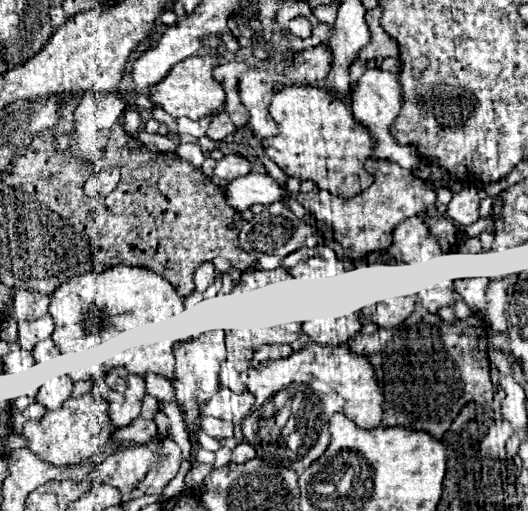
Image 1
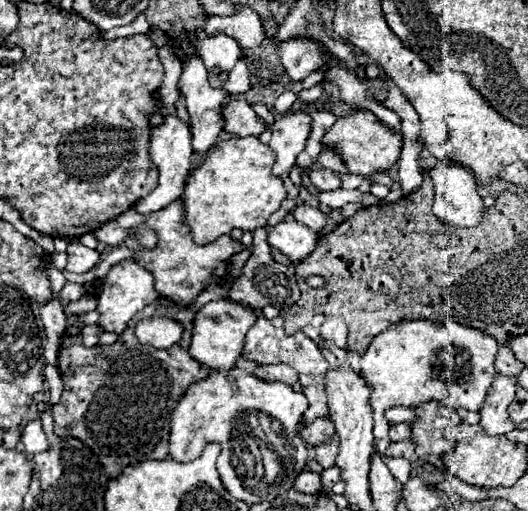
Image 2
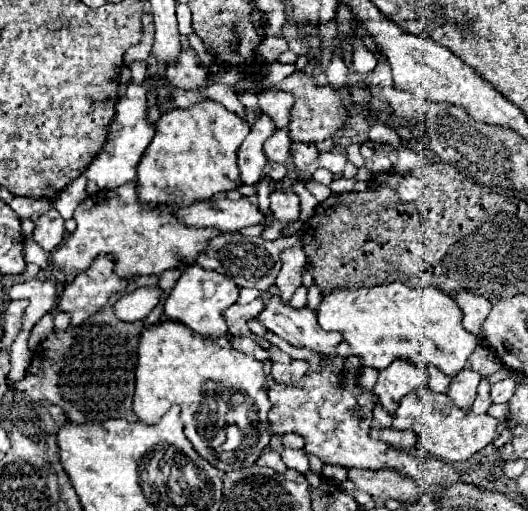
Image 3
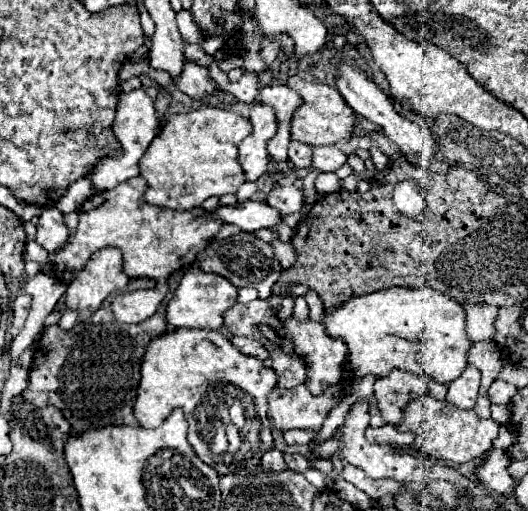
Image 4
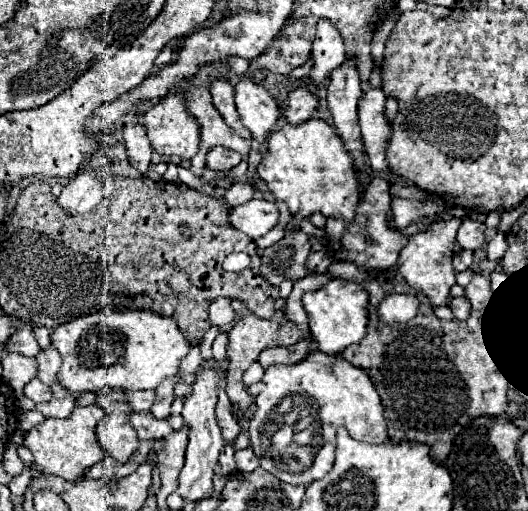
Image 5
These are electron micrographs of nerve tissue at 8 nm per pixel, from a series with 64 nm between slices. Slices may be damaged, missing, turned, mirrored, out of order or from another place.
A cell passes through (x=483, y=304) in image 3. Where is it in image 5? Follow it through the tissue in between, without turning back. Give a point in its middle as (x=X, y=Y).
(x=24, y=343)

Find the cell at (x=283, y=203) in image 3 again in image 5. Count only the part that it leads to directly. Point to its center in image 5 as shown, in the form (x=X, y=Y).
(x=239, y=193)

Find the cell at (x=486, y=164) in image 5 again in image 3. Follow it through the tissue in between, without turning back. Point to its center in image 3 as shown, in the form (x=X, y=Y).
(x=29, y=113)

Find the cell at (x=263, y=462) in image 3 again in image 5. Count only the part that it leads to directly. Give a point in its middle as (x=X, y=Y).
(x=245, y=460)

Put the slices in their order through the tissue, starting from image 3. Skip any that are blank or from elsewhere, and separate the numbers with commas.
3, 4, 1, 2, 5

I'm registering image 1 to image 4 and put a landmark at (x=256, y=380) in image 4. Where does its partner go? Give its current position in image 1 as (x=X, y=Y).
(x=265, y=380)

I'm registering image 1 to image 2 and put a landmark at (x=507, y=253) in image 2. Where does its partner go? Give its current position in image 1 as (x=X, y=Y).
(x=36, y=207)

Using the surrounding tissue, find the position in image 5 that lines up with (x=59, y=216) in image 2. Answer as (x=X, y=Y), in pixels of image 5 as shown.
(x=492, y=190)

